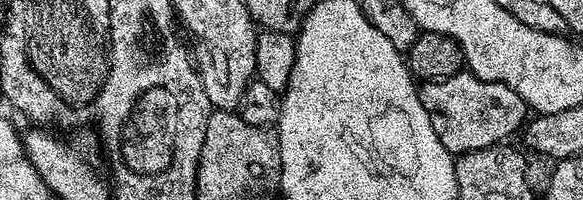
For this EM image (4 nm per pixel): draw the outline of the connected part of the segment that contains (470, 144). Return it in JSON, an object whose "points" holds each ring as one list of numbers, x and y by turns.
{"points":[[463,71,440,81,425,82,418,90,418,98,428,111,432,131,452,155,461,155,501,145,514,132,523,128,528,106,512,87,495,81,485,81,475,73]]}

